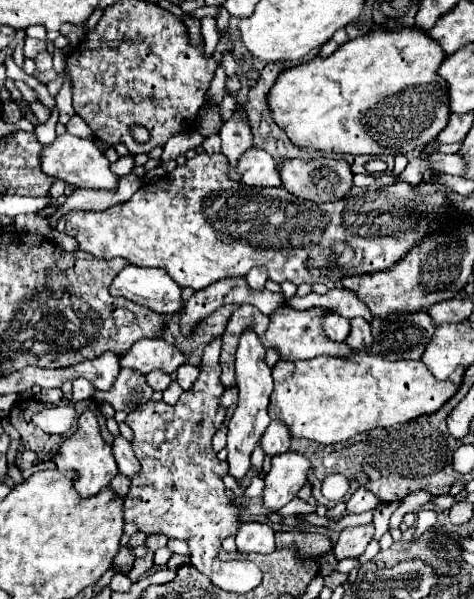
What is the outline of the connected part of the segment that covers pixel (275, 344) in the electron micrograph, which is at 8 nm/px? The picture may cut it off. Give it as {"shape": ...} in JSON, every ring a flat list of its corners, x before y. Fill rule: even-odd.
{"shape":[[286,304,278,306,272,314,270,314,270,326,268,330,260,336,260,342,266,350,274,348,278,350,280,358,282,360,290,360,290,362,296,362,296,360,310,360,310,358,316,358,316,356,322,356,322,354,328,354,328,356,348,356,350,354,350,348,344,346,344,344,334,344,330,342,326,336,324,336,324,328,322,328,322,316,326,314,328,308,322,308,322,306,316,306,316,308,308,308,308,310,294,310]]}

